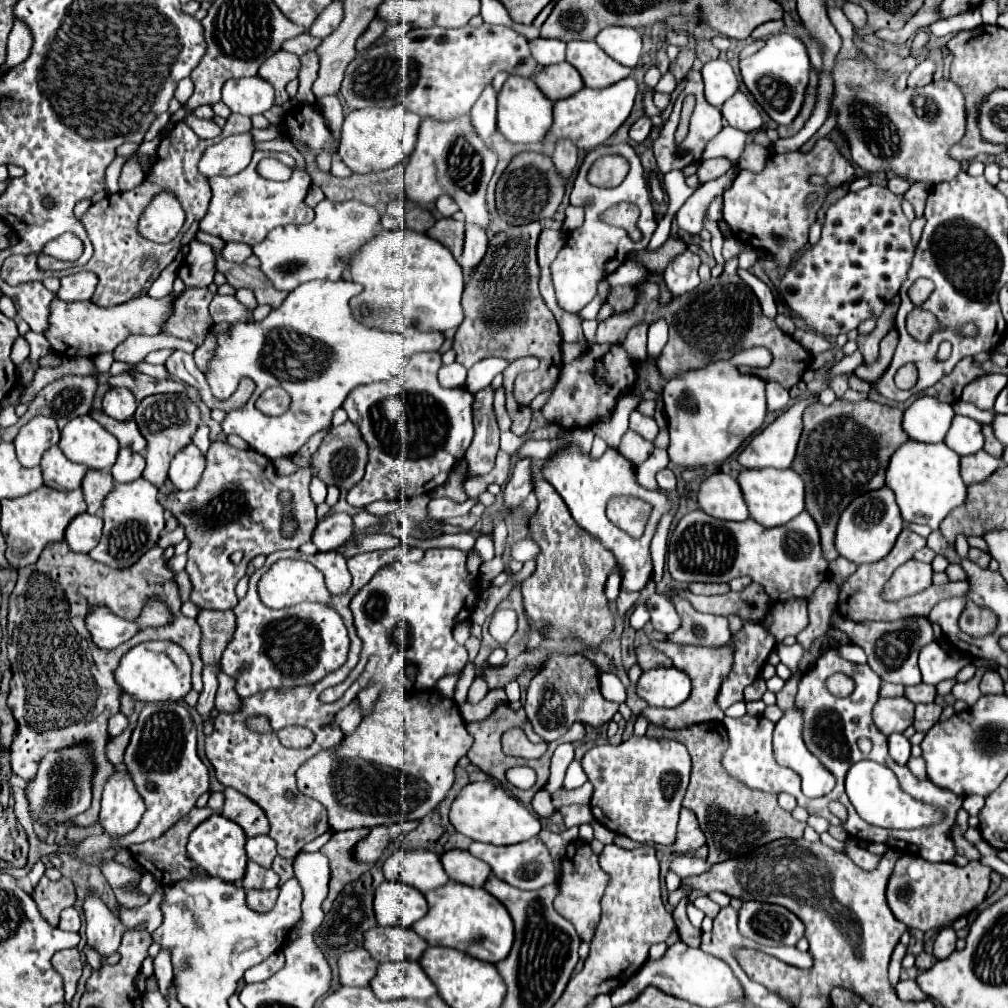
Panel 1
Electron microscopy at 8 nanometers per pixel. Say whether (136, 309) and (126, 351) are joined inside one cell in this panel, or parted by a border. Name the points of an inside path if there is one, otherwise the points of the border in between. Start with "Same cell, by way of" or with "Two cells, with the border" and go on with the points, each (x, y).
Two cells, with the border (113, 352), (113, 350), (120, 343), (122, 343), (122, 341), (125, 341), (128, 337), (130, 337), (130, 335), (154, 336), (161, 334)

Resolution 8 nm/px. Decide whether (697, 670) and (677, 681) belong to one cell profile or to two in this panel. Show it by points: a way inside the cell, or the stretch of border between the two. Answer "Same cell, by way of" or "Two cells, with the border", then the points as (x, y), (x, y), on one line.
Two cells, with the border (649, 706), (653, 708), (674, 708), (684, 703), (690, 697), (692, 680), (688, 677), (687, 673), (673, 666)

